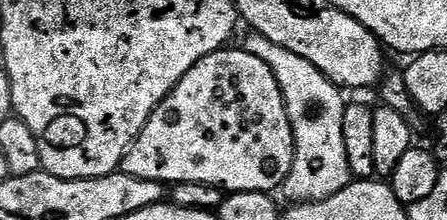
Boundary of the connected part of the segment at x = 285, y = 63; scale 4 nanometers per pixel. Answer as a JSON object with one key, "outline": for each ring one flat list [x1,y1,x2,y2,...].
{"outline":[[250,31,248,35,243,47,271,66,293,127,293,165,285,179,283,193,293,204,316,204,318,200,331,198,331,194,339,194,342,186,351,180,347,150,343,146,343,114,347,100,341,97,344,96,342,89,315,70,307,58,299,58,299,54,275,46,271,38,263,38,258,32]]}

